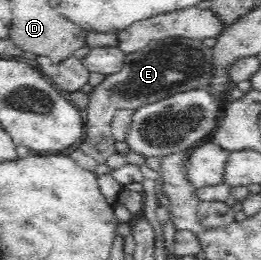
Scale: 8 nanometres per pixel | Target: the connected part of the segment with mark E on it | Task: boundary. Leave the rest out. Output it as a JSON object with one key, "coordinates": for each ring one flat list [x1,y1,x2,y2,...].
{"coordinates":[[158,39,140,51,126,54,122,71,108,76,106,81,88,94,86,131,79,149,93,157,98,164,106,164,108,157,116,152,114,144,117,141,111,133,111,124,117,110,127,108,136,111,144,105,157,103,184,91,207,89,213,79,212,69,213,49,198,39]]}

